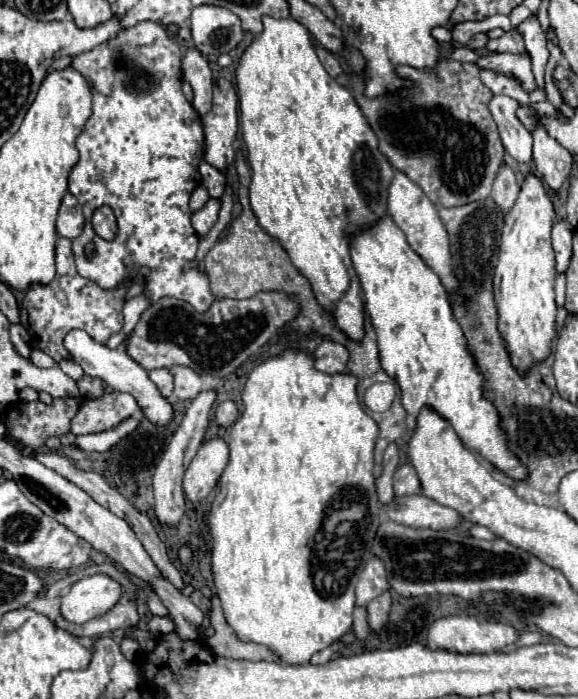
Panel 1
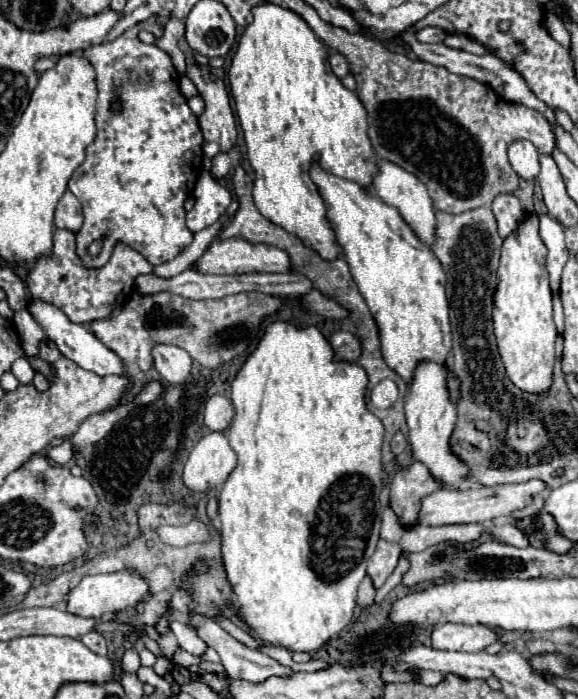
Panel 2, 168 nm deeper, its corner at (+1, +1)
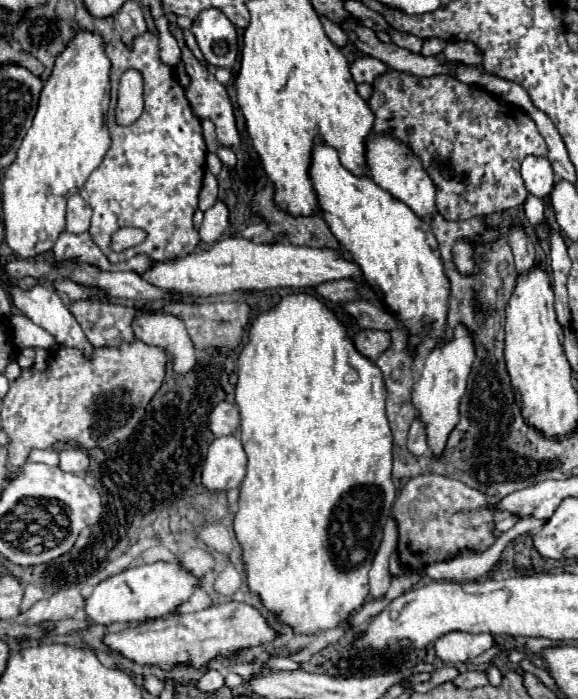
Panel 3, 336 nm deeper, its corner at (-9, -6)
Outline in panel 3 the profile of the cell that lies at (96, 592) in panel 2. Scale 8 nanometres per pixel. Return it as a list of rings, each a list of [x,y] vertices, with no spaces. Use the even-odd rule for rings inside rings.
[[[160,561],[160,567],[168,567],[168,571],[166,573],[160,571],[158,575],[158,563],[156,567],[140,565],[98,583],[92,595],[86,599],[88,619],[100,625],[112,625],[112,623],[126,623],[126,621],[144,621],[144,619],[172,613],[178,603],[186,601],[194,593],[194,589],[198,587],[198,579],[176,561],[172,563]]]

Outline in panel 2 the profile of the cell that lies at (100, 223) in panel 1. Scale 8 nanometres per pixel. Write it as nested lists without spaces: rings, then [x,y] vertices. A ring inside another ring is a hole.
[[[66,230],[54,232],[54,246],[48,256],[40,256],[26,278],[30,298],[40,298],[58,306],[72,322],[90,324],[92,320],[108,318],[110,312],[126,302],[134,290],[134,278],[138,274],[150,274],[154,266],[134,248],[116,244],[112,258],[102,268],[86,268],[76,254],[76,234]]]

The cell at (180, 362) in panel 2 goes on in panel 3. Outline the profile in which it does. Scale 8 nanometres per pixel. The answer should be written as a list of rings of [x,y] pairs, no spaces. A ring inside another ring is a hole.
[[[142,309],[132,327],[140,341],[152,347],[160,347],[172,359],[172,369],[176,373],[186,375],[194,369],[196,351],[180,319],[164,313],[154,315],[148,309]]]

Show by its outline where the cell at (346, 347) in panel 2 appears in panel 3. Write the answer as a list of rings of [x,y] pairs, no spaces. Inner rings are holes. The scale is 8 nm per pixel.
[[[360,331],[354,337],[354,347],[368,357],[370,361],[376,361],[390,345],[390,335],[386,331]]]

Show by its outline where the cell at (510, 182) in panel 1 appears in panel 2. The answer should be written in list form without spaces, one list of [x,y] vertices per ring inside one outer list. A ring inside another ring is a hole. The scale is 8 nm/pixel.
[[[500,194],[492,202],[492,212],[498,222],[500,238],[510,236],[518,228],[518,224],[526,218],[526,212],[514,194]]]

